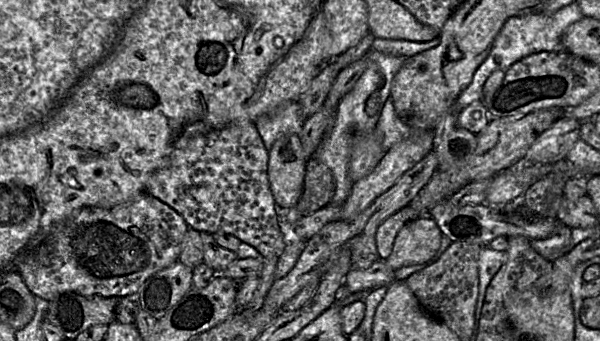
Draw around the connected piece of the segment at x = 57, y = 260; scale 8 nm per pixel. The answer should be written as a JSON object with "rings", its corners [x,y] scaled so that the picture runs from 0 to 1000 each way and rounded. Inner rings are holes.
{"rings":[[[247,566],[187,610],[140,604],[93,651],[70,704],[47,716],[28,754],[28,795],[52,859],[78,883],[110,856],[147,874],[223,868],[250,809],[298,762],[313,669],[293,616]]]}

